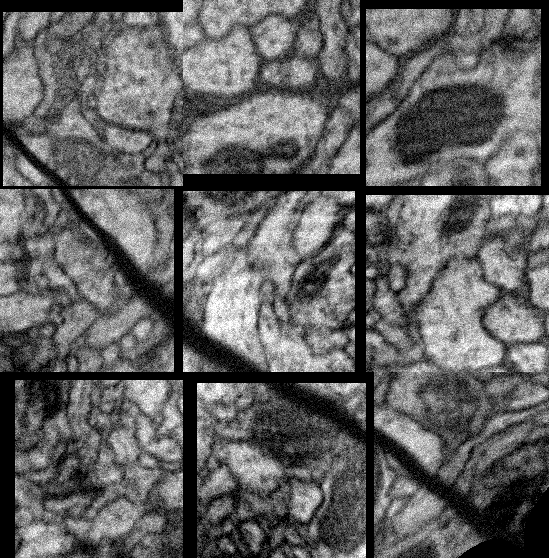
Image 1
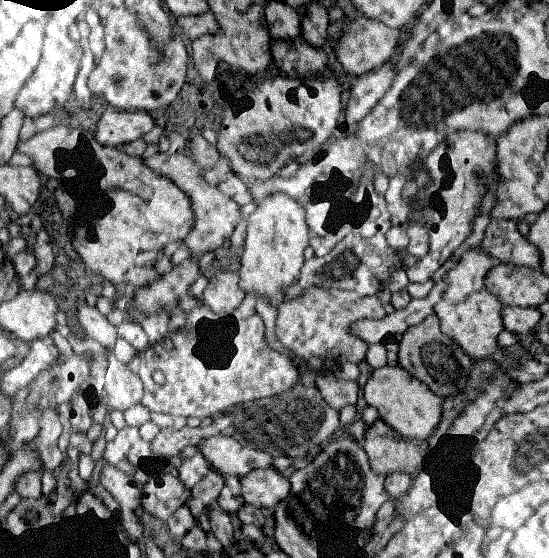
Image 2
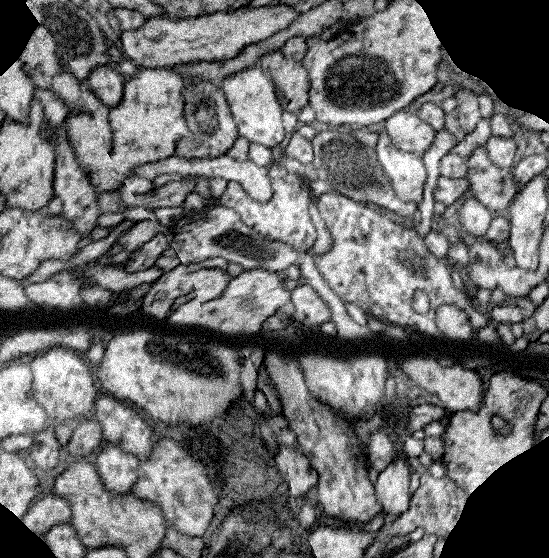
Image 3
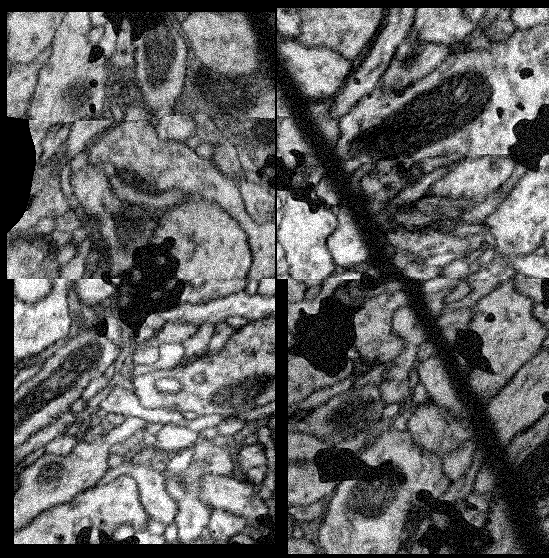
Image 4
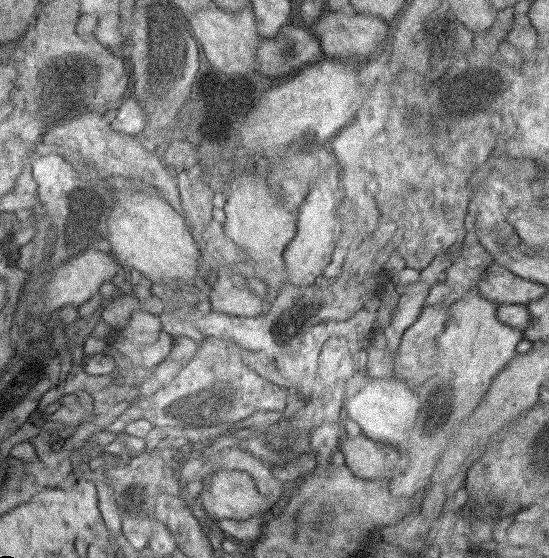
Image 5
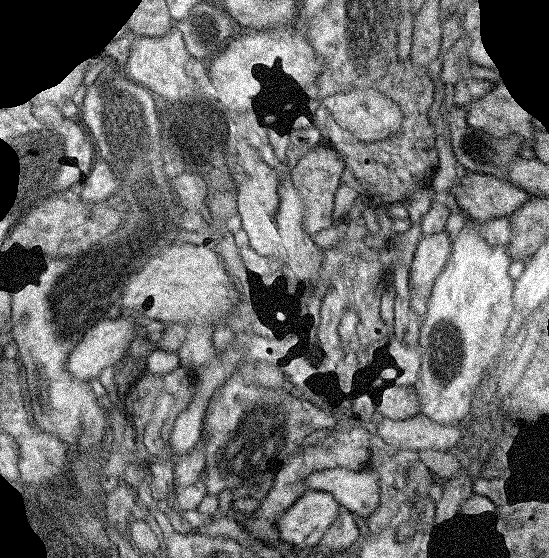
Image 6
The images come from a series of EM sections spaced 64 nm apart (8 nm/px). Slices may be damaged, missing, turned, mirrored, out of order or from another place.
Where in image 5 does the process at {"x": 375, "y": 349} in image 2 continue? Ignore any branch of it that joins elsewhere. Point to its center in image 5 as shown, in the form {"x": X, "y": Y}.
{"x": 353, "y": 385}

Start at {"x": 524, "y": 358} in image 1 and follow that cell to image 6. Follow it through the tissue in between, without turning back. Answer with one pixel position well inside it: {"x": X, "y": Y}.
{"x": 498, "y": 231}

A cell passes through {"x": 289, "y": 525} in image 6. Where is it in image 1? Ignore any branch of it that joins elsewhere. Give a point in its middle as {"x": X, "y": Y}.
{"x": 305, "y": 498}

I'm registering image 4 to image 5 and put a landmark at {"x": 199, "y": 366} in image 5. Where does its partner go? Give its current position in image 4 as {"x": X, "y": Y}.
{"x": 238, "y": 352}

